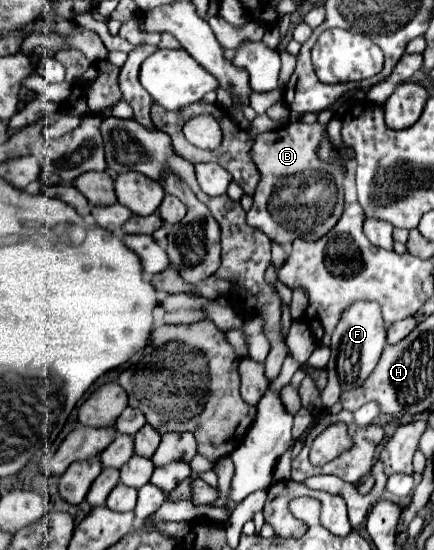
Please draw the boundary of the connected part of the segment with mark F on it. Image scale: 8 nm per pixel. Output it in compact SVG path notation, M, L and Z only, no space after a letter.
M370 300L350 304L342 312L342 316L332 332L332 344L330 344L332 356L326 366L328 368L328 384L320 396L324 408L334 406L338 402L340 392L358 388L370 376L384 346L386 346L386 324L382 320L380 306Z

